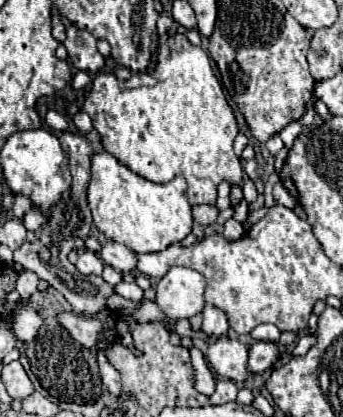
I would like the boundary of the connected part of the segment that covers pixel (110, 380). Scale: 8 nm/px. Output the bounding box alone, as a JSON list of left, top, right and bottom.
[98,349,120,397]

